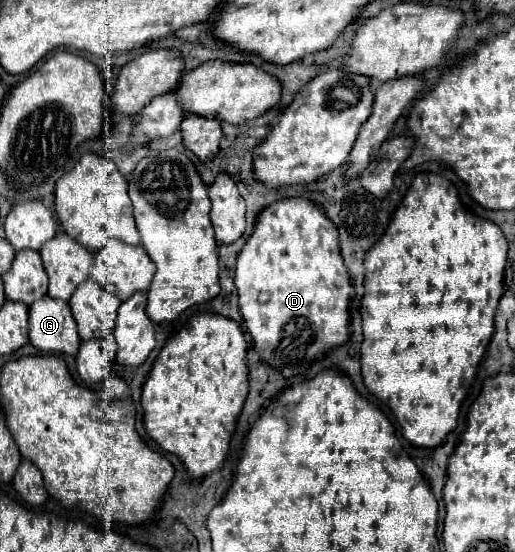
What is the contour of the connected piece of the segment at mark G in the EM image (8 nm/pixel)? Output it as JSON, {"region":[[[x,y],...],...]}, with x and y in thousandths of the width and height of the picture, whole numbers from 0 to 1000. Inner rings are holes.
{"region":[[[95,533],[64,547],[56,554],[56,616],[83,638],[146,641],[157,612],[134,551]]]}

